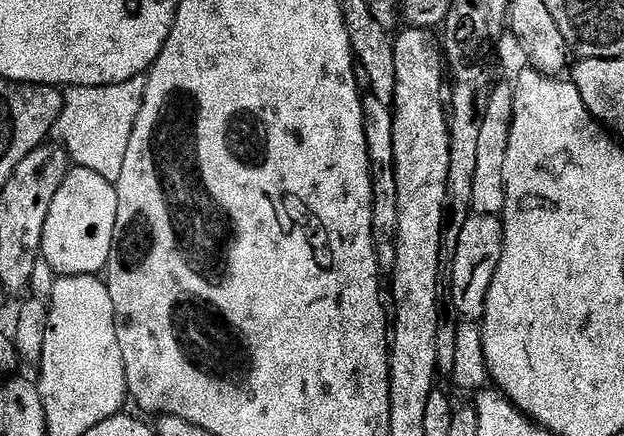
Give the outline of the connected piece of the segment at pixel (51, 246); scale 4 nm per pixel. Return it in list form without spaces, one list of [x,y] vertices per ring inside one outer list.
[[[71,167],[66,173],[56,198],[52,198],[52,210],[48,210],[48,222],[44,222],[41,259],[55,274],[61,276],[97,276],[103,271],[110,257],[114,231],[116,230],[116,202],[118,190],[115,181],[96,174],[96,170]]]

